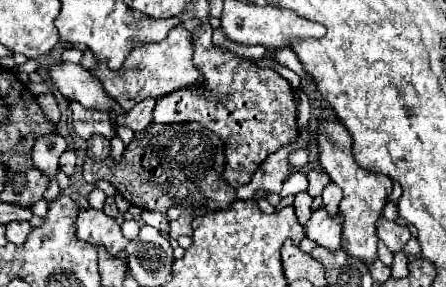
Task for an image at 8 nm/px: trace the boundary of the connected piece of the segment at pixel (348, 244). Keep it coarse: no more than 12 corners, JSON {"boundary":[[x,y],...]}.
{"boundary":[[327,119],[319,163],[343,189],[347,255],[377,257],[375,223],[393,189],[351,155],[347,129]]}

